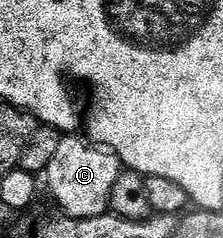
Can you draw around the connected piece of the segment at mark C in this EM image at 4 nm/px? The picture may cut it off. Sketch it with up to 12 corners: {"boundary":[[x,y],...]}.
{"boundary":[[62,135],[44,170],[60,211],[99,218],[123,170],[114,152]]}

